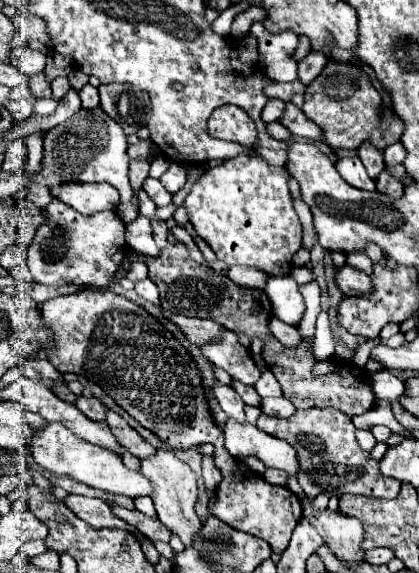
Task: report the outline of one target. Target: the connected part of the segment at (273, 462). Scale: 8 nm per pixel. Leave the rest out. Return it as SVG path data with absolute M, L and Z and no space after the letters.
M227 422L223 432L225 432L225 448L229 450L231 456L239 460L247 456L257 456L267 468L283 470L293 478L297 476L299 458L287 442L269 436L251 424L239 426L237 422Z

